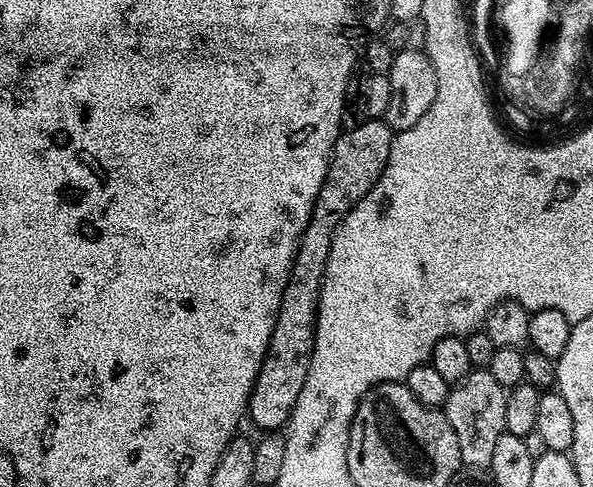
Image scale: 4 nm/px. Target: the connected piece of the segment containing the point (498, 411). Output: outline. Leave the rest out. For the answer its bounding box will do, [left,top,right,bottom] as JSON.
[445,369,508,469]

